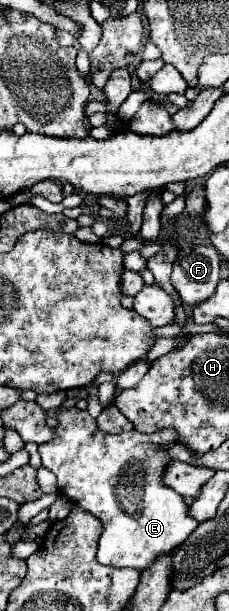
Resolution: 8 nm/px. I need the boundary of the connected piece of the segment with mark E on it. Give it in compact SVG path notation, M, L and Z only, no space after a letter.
M61 407L57 411L55 437L49 443L39 445L39 455L43 467L55 473L59 491L63 491L73 503L93 513L103 523L103 535L99 539L99 551L97 551L97 561L101 565L135 567L143 571L159 555L177 549L199 525L199 521L189 515L189 507L183 501L183 497L161 483L163 473L171 461L167 447L177 443L175 437L177 437L175 429L163 429L155 433L139 433L133 429L129 433L109 435L99 431L97 421L87 411L81 411L77 407Z

